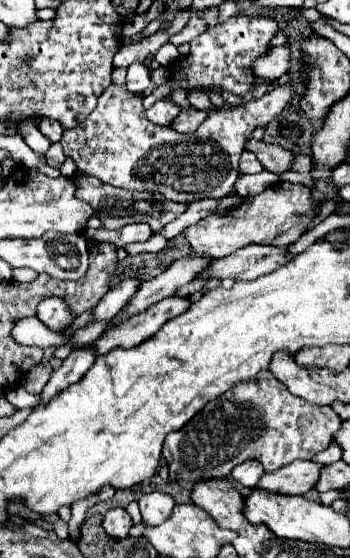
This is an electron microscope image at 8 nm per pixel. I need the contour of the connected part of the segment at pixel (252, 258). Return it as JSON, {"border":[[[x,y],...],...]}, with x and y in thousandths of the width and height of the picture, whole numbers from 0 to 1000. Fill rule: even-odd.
{"border":[[[709,437],[669,455],[611,466],[577,495],[600,498],[674,498],[674,502],[726,502],[737,495],[771,491],[789,480],[823,473],[840,459],[823,444],[771,441],[771,437]]]}

